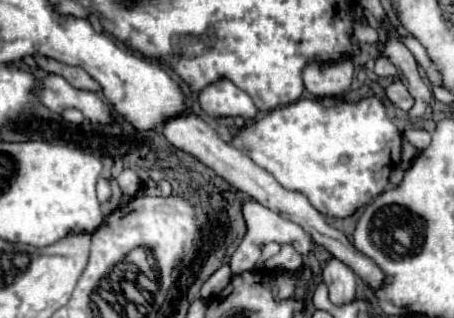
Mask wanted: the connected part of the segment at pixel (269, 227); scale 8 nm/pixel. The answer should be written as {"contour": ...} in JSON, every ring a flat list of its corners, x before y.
{"contour":[[248,199,248,201,242,203,242,215,244,215,244,221,246,221,246,235,244,235,240,247,236,249,236,253,230,259,232,273,236,273,236,275,244,273,244,271,250,271,254,267,254,263,258,261,258,255,260,255,262,247,266,243,270,243,270,241,276,241,280,245,288,243,288,245,292,245,300,253,308,253,312,249,312,245,314,245,312,239,310,239,310,235,306,231,302,231,300,225,296,225,296,223,280,217,278,213,270,211,268,207,262,207,262,203,254,201,254,199]]}

